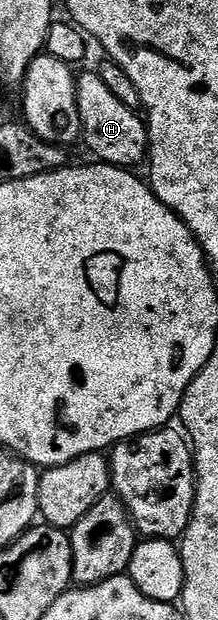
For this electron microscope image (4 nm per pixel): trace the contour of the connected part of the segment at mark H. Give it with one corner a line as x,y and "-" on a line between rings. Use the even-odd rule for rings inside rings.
88,71
76,80
76,101
80,114
80,134
82,143
101,163
112,167
136,169
145,162
148,153
148,129
145,120
137,112
130,110
110,88
102,82
102,77
95,71

